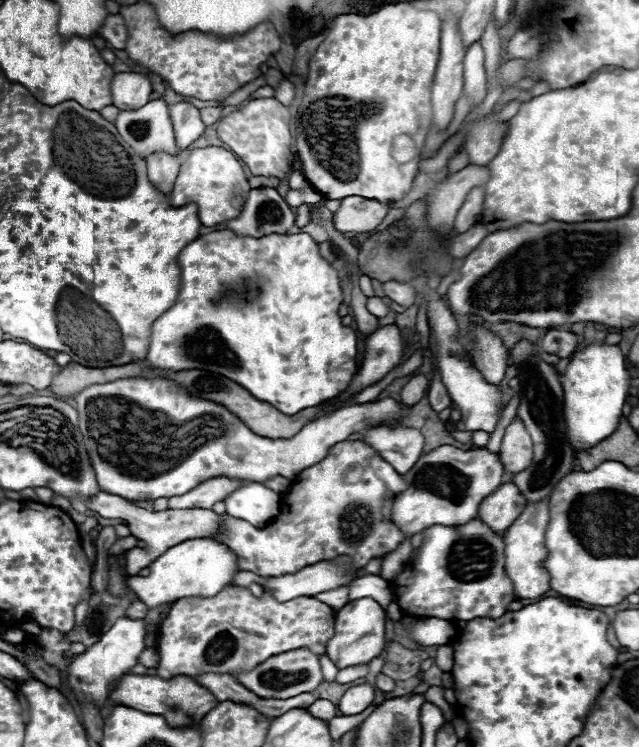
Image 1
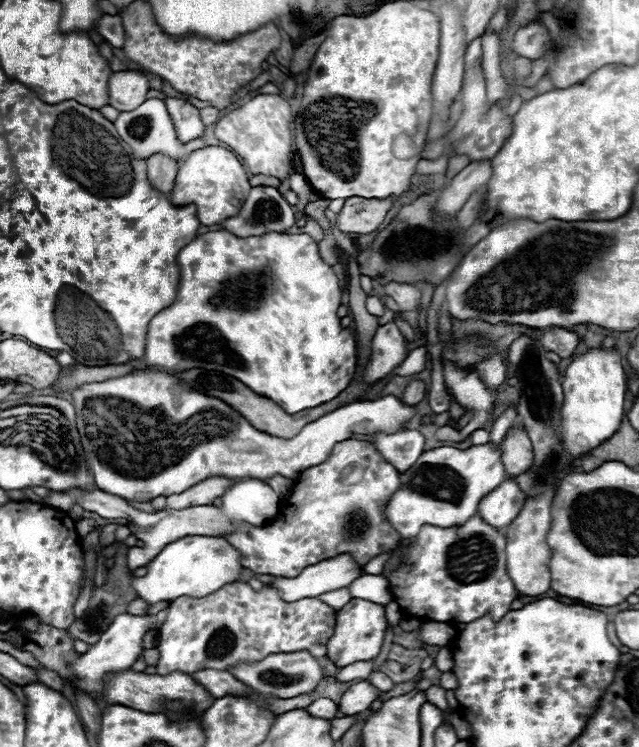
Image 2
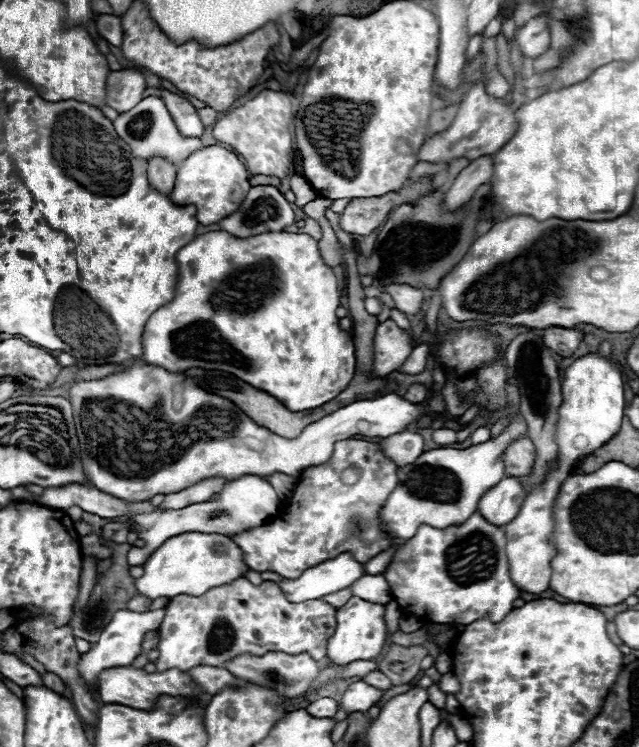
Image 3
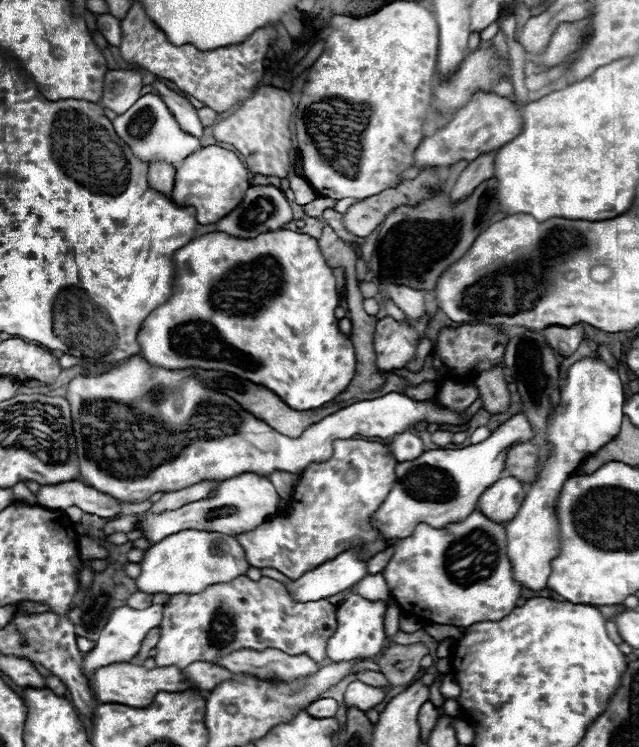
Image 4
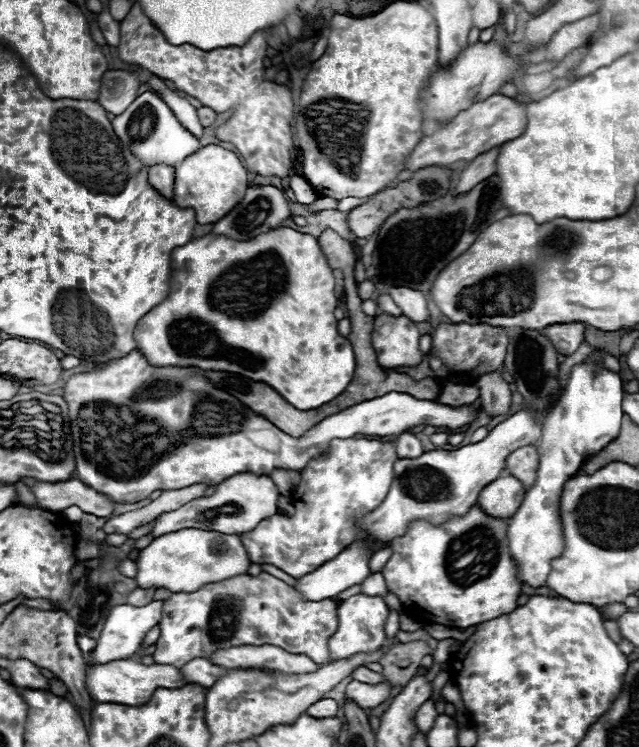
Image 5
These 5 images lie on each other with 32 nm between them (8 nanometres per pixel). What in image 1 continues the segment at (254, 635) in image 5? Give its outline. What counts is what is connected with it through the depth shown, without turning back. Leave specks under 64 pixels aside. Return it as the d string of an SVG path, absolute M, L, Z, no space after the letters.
M224 586L216 596L210 598L180 598L172 602L172 608L166 620L158 628L158 676L168 678L174 674L184 676L198 676L200 672L228 672L236 676L238 670L254 668L256 664L264 662L268 656L296 650L296 648L310 648L316 656L326 652L326 642L334 636L334 610L328 604L316 598L292 600L292 602L278 602L270 592L262 592L262 596L254 596L248 588L242 586Z

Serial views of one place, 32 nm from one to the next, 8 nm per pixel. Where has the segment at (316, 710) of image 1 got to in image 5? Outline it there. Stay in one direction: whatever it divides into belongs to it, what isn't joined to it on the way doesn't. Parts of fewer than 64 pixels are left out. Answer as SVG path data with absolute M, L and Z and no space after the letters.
M322 698L316 704L312 704L312 708L308 708L308 714L314 718L328 718L328 716L336 716L338 710L338 702L332 698Z

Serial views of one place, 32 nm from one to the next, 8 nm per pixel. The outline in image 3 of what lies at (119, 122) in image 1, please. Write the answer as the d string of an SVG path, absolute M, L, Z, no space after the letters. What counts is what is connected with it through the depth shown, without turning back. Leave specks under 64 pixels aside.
M146 96L142 98L132 110L122 112L116 120L112 120L118 136L130 146L132 154L136 158L142 160L150 160L154 156L160 158L168 158L174 164L180 164L184 158L188 158L192 152L202 148L200 138L184 138L176 126L176 122L172 120L168 108L164 106L164 102L158 96Z

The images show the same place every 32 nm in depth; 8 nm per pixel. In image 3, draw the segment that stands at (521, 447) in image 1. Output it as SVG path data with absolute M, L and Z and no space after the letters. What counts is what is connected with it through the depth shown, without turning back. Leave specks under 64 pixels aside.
M528 438L514 440L504 452L504 466L508 476L516 478L530 476L534 462L536 462L536 448Z

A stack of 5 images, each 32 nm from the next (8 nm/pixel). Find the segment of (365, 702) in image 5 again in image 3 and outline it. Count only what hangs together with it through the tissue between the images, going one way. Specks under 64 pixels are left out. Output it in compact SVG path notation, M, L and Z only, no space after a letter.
M354 682L348 686L348 690L344 692L342 698L342 708L346 712L366 712L368 708L372 708L376 702L382 700L382 690L368 686L364 682Z

